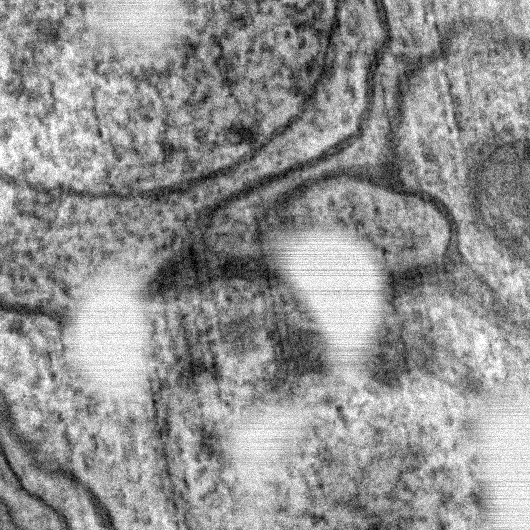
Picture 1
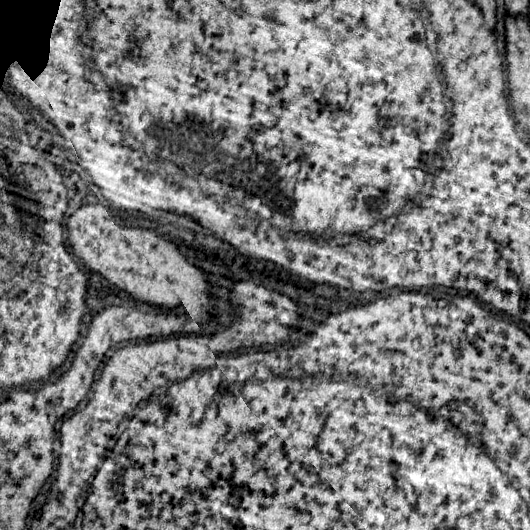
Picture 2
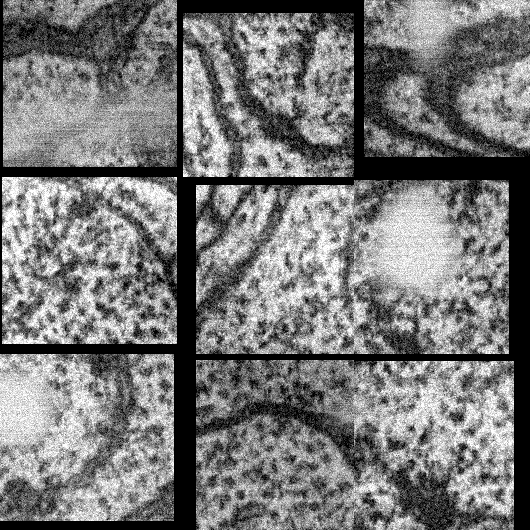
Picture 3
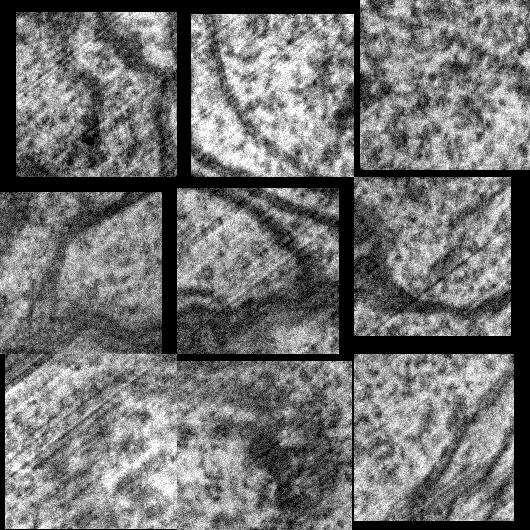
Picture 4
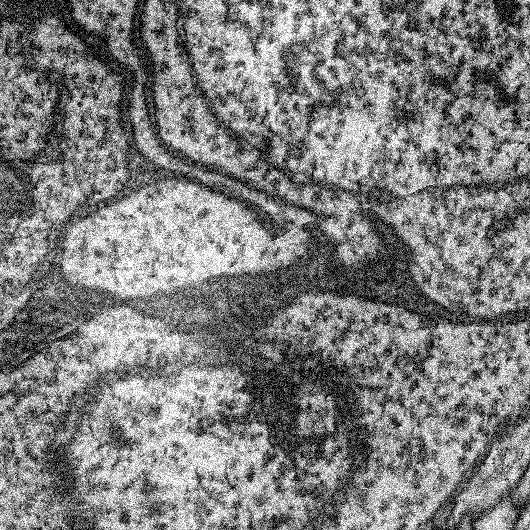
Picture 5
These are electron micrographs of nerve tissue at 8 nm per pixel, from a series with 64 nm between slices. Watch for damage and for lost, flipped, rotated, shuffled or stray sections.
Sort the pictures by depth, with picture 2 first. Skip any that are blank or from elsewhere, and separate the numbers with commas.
2, 1, 3, 5, 4

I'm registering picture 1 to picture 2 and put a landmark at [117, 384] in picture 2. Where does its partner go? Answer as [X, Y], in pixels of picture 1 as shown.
[349, 96]

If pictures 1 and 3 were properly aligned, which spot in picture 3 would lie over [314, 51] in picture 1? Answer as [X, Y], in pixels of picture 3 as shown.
[161, 286]

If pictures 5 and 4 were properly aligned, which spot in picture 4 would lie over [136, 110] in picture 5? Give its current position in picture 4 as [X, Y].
[167, 116]

